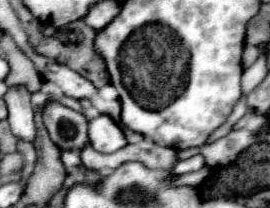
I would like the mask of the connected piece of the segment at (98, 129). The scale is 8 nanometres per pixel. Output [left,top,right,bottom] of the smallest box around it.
[89,116,127,152]

